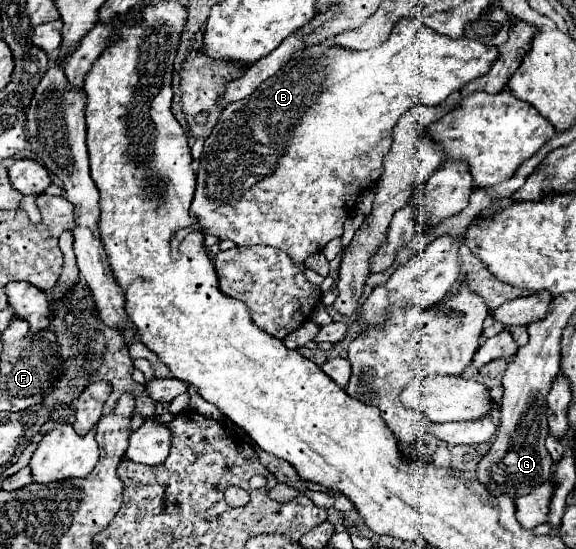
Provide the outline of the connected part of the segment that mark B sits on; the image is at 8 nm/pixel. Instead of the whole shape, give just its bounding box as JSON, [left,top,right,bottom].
[191,19,497,285]

